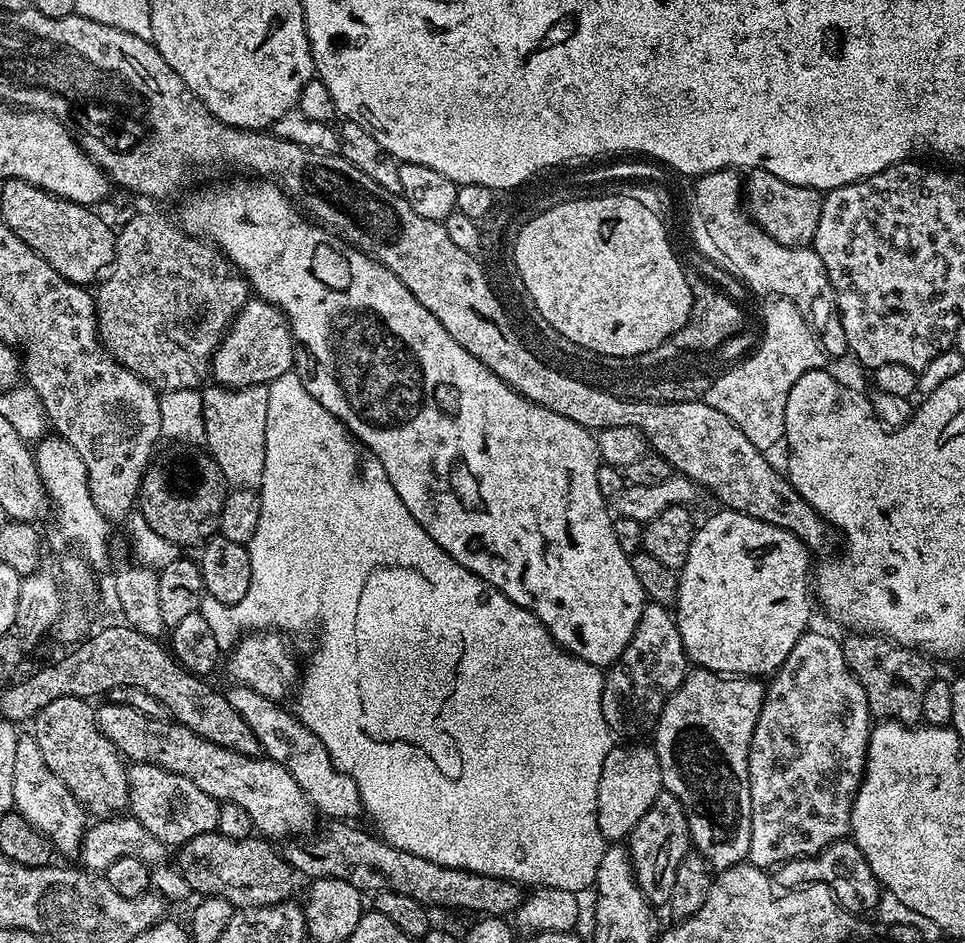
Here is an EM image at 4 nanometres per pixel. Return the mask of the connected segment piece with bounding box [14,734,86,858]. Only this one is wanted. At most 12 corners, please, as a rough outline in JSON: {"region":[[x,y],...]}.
{"region":[[32,734],[14,754],[14,808],[79,857],[86,811]]}

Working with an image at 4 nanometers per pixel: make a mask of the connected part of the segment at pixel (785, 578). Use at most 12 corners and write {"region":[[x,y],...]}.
{"region":[[741,512],[678,569],[693,665],[764,678],[814,608],[810,553]]}

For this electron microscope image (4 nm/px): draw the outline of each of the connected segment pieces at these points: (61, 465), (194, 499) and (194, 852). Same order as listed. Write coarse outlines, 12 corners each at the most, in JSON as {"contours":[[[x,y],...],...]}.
{"contours":[[[61,436],[35,445],[60,528],[79,555],[108,564],[108,527],[86,462]],[[208,454],[149,467],[138,512],[181,549],[217,535],[229,491]],[[198,834],[174,860],[233,909],[293,899],[298,873],[264,838]]]}

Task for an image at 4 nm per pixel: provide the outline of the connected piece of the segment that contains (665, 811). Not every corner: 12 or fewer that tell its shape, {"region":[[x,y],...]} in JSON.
{"region":[[660,791],[626,839],[649,904],[667,905],[690,826]]}

